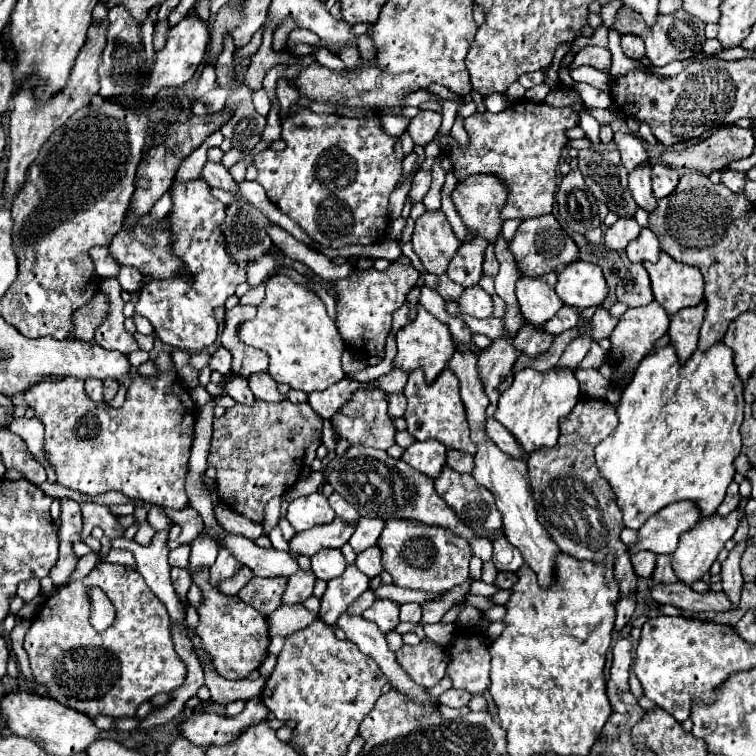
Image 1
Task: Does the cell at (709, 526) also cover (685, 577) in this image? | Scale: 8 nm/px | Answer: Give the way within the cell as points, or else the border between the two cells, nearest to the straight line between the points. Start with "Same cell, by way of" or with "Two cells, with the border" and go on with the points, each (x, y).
Same cell, by way of (693, 569)

